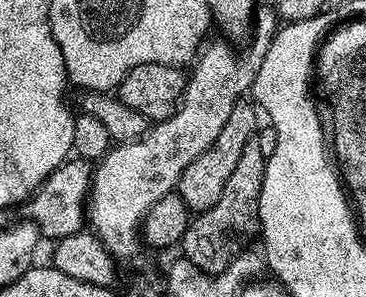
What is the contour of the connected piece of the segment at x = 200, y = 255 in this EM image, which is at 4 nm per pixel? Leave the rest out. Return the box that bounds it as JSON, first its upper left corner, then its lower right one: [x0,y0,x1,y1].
[180,140,267,274]

